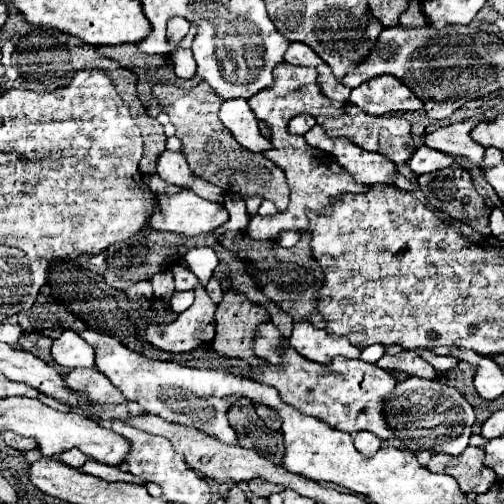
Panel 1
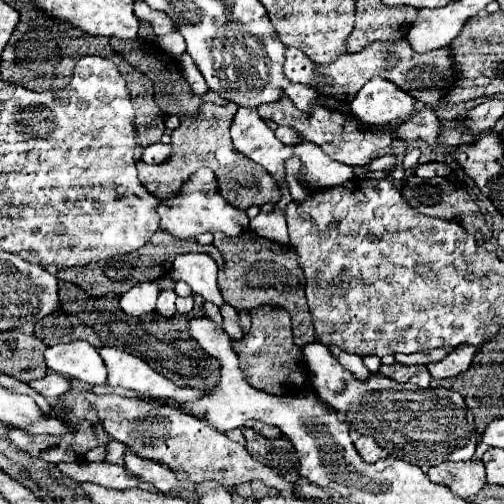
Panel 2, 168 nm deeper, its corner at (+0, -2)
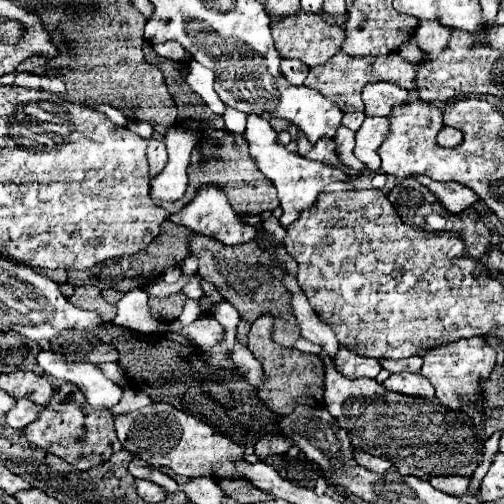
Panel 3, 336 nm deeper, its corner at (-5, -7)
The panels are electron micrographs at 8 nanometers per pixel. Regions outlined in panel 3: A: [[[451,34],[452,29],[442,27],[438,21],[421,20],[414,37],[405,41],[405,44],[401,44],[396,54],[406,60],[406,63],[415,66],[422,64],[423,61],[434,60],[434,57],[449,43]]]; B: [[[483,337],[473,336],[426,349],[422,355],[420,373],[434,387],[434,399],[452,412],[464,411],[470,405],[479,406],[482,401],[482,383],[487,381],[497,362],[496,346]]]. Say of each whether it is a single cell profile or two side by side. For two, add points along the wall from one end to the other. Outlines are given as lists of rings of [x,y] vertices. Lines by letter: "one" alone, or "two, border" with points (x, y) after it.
A: two, border (415, 36), (423, 51), (424, 60)
B: one

